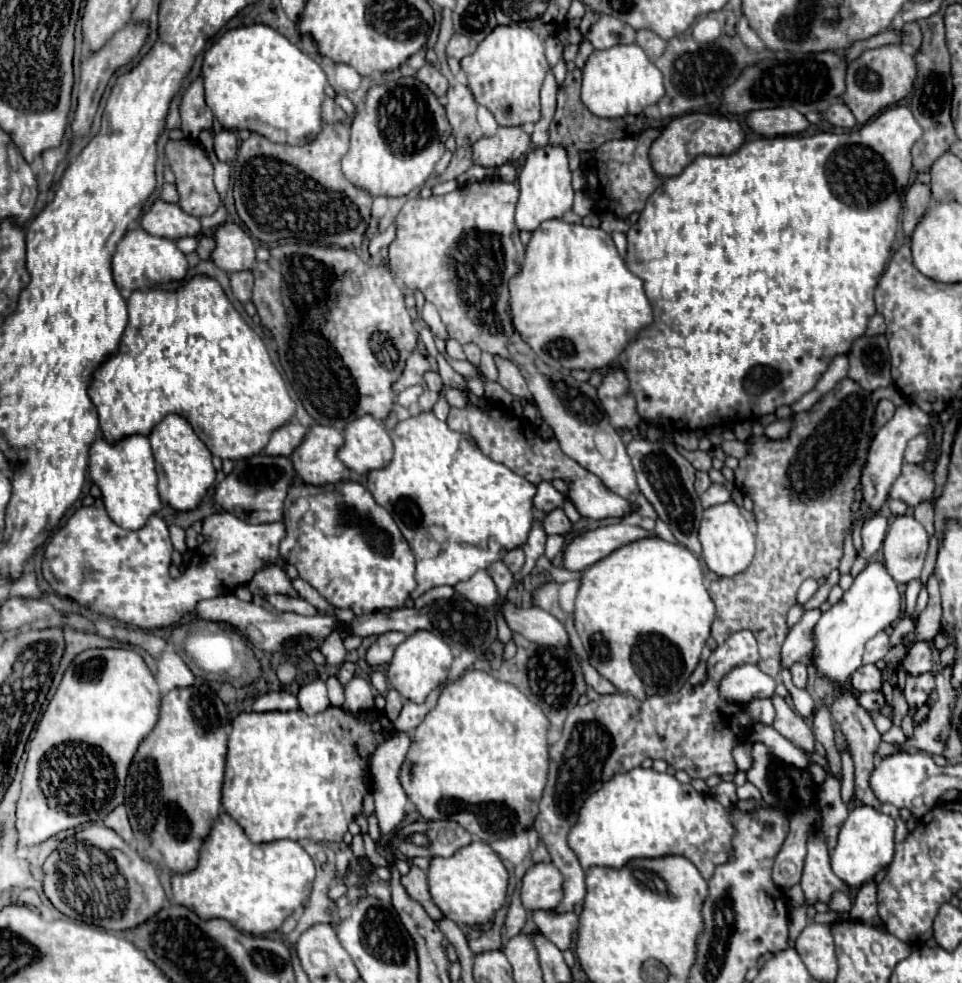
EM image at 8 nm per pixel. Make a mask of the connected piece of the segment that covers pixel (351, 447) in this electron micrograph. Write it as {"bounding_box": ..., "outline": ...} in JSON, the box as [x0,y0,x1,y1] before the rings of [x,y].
{"bounding_box":[338,415,392,475],"outline":[[[364,415],[352,421],[344,429],[344,447],[338,451],[338,459],[360,475],[382,469],[392,461],[392,439],[378,419]]]}

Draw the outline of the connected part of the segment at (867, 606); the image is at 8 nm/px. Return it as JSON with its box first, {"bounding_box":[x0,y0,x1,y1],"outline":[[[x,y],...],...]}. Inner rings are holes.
{"bounding_box":[814,561,902,685],"outline":[[[870,561],[856,577],[844,597],[826,611],[814,633],[818,639],[818,653],[814,663],[822,669],[822,677],[832,685],[842,685],[862,665],[864,645],[880,631],[888,629],[902,613],[902,593],[896,581],[890,577],[884,561]]]}

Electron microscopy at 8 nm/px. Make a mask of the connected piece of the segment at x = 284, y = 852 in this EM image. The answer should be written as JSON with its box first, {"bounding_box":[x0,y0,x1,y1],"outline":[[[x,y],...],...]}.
{"bounding_box":[172,811,314,935],"outline":[[[222,811],[202,843],[198,867],[186,875],[172,875],[172,893],[174,903],[192,909],[204,921],[226,919],[242,933],[264,935],[280,929],[296,907],[306,905],[314,875],[314,861],[300,843],[274,841],[256,845],[246,837],[244,829]]]}

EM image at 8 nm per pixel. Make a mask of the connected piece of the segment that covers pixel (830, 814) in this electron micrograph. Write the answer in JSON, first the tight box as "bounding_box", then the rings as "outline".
{"bounding_box":[818,777,848,851],"outline":[[[826,777],[818,791],[818,803],[822,813],[822,831],[828,837],[828,847],[832,851],[836,845],[840,825],[848,817],[848,807],[840,797],[840,781],[836,777]]]}

